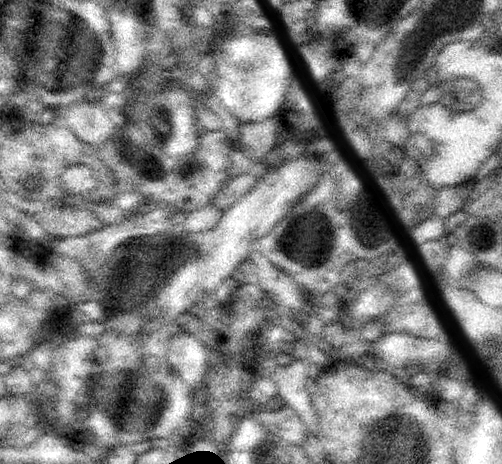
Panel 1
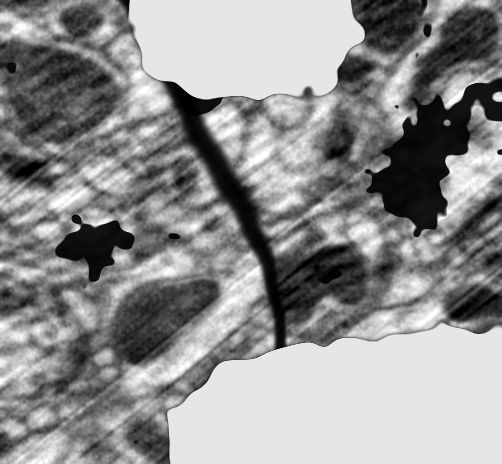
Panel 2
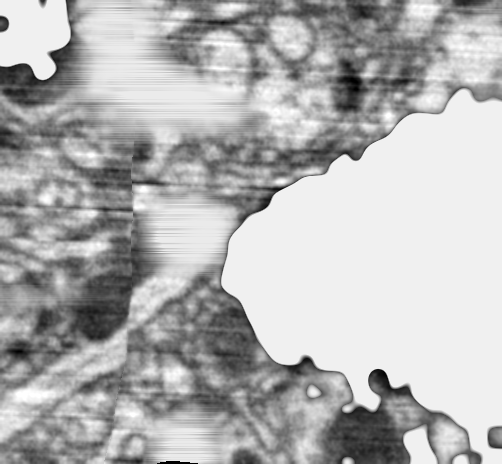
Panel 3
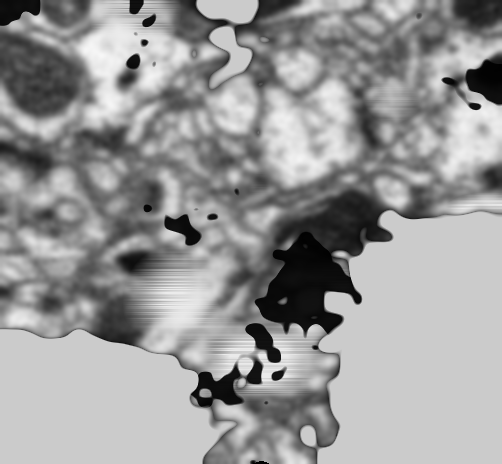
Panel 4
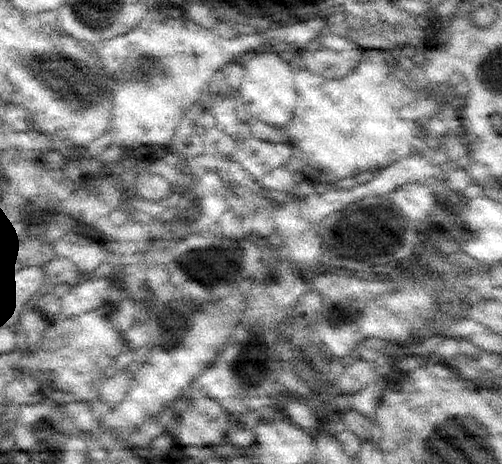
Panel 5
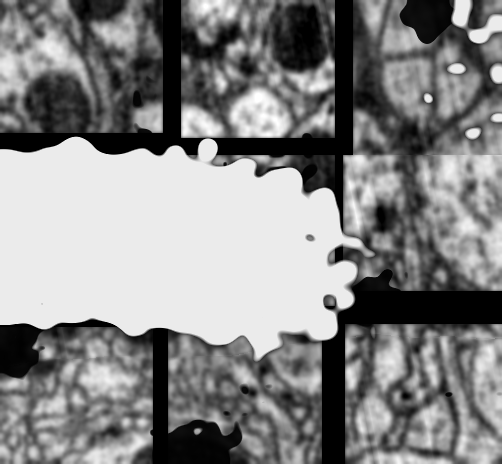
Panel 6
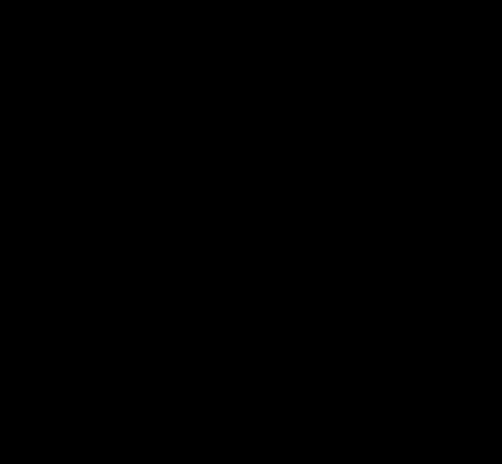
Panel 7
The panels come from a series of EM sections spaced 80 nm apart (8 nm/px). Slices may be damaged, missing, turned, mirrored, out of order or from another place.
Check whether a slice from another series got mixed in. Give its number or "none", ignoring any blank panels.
6

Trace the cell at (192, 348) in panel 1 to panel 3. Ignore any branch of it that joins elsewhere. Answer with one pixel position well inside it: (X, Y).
(181, 384)

